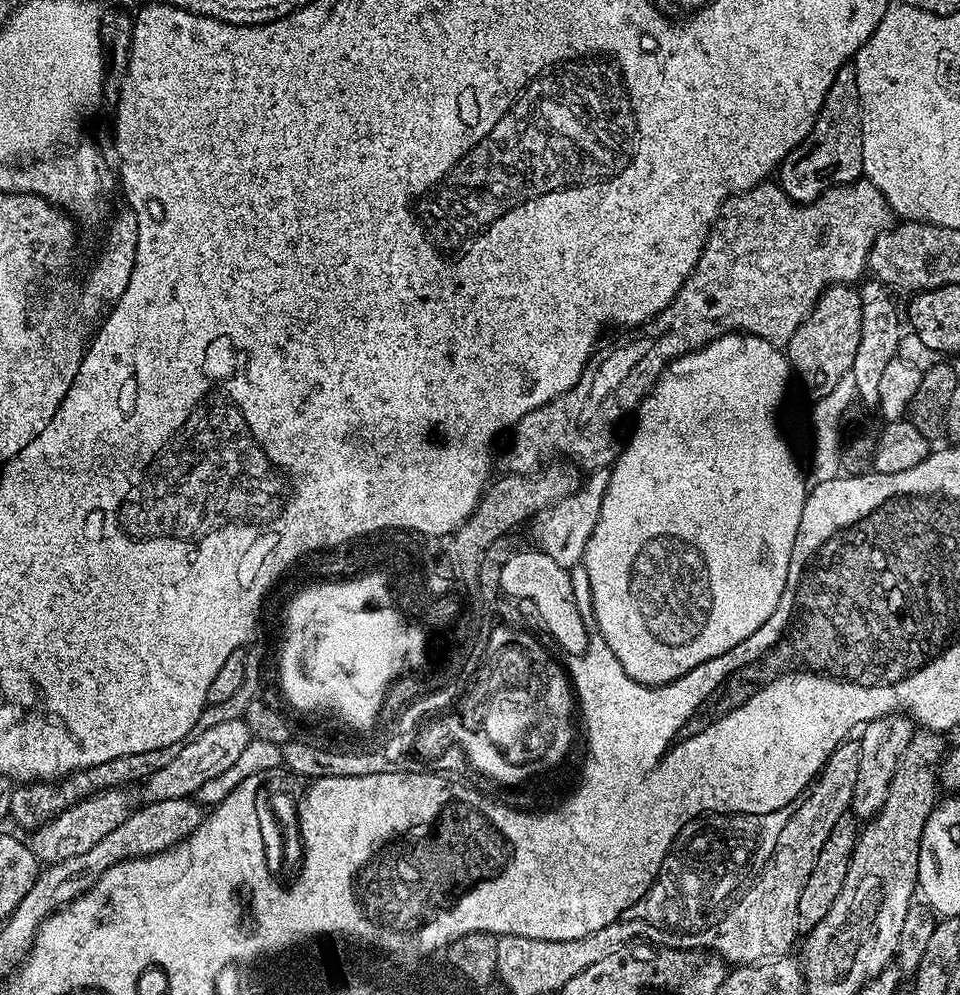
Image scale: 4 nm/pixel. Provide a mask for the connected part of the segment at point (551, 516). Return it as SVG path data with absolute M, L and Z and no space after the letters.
M601 470L587 477L584 485L577 487L566 496L560 497L554 504L549 504L530 520L532 526L531 542L537 549L545 552L558 562L559 566L571 570L575 564L584 559L584 551L590 542L590 534L594 534L594 526L602 510L602 500L608 485L608 472Z

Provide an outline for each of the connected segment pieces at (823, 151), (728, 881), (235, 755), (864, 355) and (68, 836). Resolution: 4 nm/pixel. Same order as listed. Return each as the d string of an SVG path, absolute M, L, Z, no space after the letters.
M847 63L842 66L842 70L838 70L838 74L834 74L834 82L830 82L830 90L826 90L822 110L818 110L818 118L814 122L810 134L780 163L778 183L785 194L791 198L793 204L809 204L818 199L826 190L837 188L843 184L852 184L863 176L862 122L860 121L858 78L855 67L851 63Z
M849 738L830 754L825 754L816 772L812 772L812 776L804 780L804 788L800 788L800 792L796 792L792 800L784 800L781 808L768 808L768 812L744 812L744 808L700 808L700 812L692 812L692 816L688 816L688 820L684 820L684 824L680 824L680 828L672 832L672 840L668 840L668 848L664 856L660 856L660 864L656 864L656 872L652 872L651 882L644 884L644 897L633 904L624 904L624 908L620 908L616 916L612 916L611 929L617 932L624 942L632 942L639 938L641 941L666 948L715 952L732 966L758 964L789 955L793 951L792 943L798 940L798 898L802 894L802 886L806 886L806 878L810 878L810 870L814 870L814 862L818 862L818 853L822 851L822 845L826 843L830 830L834 830L834 822L838 822L838 818L842 818L850 808L854 781L858 779L859 745L859 739Z
M243 719L222 722L219 726L204 728L199 734L193 735L187 742L179 745L178 751L170 758L170 762L162 770L154 770L143 785L144 792L149 801L169 800L170 798L182 798L187 800L195 797L200 787L210 782L210 778L218 778L222 770L234 766L246 750L246 746L254 739L254 735L244 723Z
M865 279L859 285L858 291L862 298L862 338L858 338L858 354L854 354L850 380L856 387L857 397L875 405L879 398L881 375L885 372L885 367L898 356L900 350L902 316L901 313L900 316L896 313L896 304L892 301L893 293L879 280Z
M112 788L109 792L99 792L97 796L86 798L64 812L60 812L52 820L47 820L31 833L30 847L41 865L57 864L66 858L74 858L78 854L86 854L90 846L102 842L110 830L122 826L130 813L127 791Z

